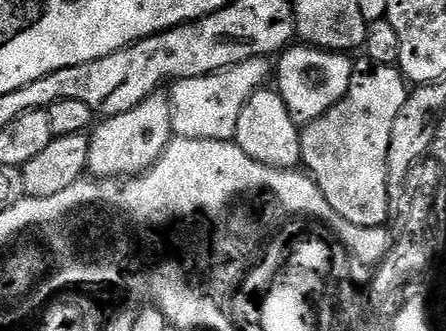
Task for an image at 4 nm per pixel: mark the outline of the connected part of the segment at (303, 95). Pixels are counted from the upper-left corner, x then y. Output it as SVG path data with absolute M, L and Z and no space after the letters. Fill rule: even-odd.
M296 44L279 55L274 70L274 82L278 87L286 108L297 123L307 124L322 116L350 88L354 65L347 53L331 50L318 50L307 44Z

